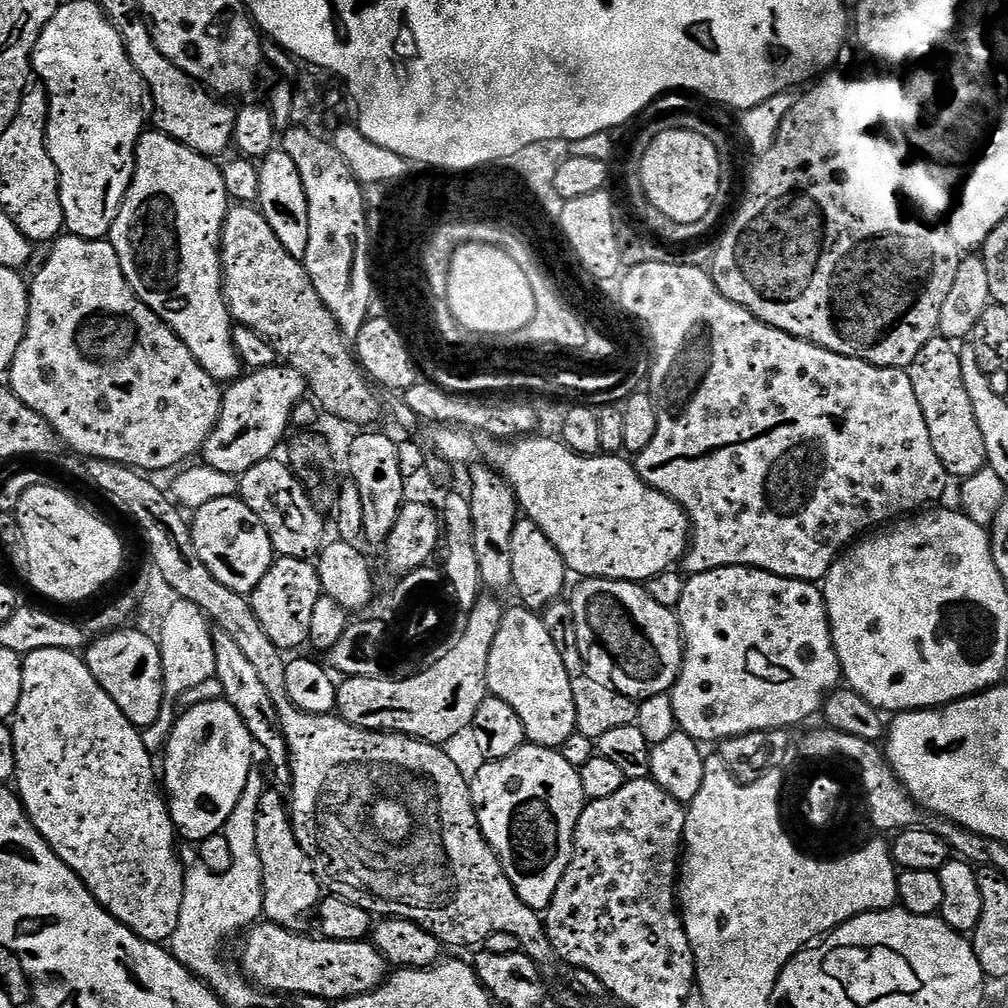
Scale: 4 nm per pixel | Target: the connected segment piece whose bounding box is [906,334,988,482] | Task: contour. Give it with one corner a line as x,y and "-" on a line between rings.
937,334
933,336
922,350
918,350
918,358
907,368
910,382
914,382
914,394
918,394
918,406
922,406
922,418
926,418
926,430
930,430
930,442
934,442
934,454
946,466
949,477
963,482
978,474
988,463
986,442
982,442
982,430
978,430
978,418
974,418
974,406
970,406
970,394
966,394
966,382
962,382
962,362
959,351
953,341

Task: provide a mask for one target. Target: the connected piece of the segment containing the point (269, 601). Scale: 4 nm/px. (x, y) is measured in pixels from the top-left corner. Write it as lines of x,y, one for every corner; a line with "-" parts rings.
281,556
273,559
270,570
266,570
266,578
262,578
250,594
250,603
258,622
262,622
262,630
266,630
266,638
281,650
289,650
308,644
310,621
321,594
320,575
311,559

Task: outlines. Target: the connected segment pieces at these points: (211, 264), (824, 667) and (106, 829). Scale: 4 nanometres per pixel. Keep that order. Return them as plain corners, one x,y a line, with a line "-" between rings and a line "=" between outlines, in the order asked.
145,130
136,144
136,172
110,233
122,274
134,294
174,330
202,370
217,382
239,380
242,375
242,365
232,341
234,321
224,301
224,267
220,264
220,235
229,207
224,173
215,159
190,150
162,131
=
742,566
710,570
706,574
687,577
678,615
680,633
684,636
684,664
680,667
676,685
672,687
670,695
674,706
677,729
690,734
690,738
694,738
698,742
705,742
704,740
719,742
726,738
734,738
758,730
795,729
795,724
810,719
815,712
817,715
823,709
828,693
841,687
840,659
834,650
832,631
828,621
828,607
824,605
823,591
815,583
807,580
791,580
785,576
775,576
757,568
743,568
=
34,650
29,656
23,657
24,669
22,670
22,698
16,707
16,715
10,727
14,734
14,754
16,755
15,791
20,797
24,811
32,820
33,826
46,838
46,842
74,870
74,874
90,890
92,897
110,913
115,920
122,922
134,935
150,941
152,944
163,945
171,941
174,930
178,926
178,918
182,910
182,894
184,893
185,865
180,865
176,857
176,840
178,833
172,825
172,816
168,812
168,805
161,789
158,787
158,772
152,769
153,753
146,750
141,729
135,728
114,706
114,698
98,686
94,674
90,674
88,663
83,655
66,650

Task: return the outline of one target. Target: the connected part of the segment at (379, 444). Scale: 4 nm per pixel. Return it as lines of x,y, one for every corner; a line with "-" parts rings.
364,430
353,438
350,447
350,458
347,475
358,486
359,497
362,500
362,522
364,523
363,539
387,541
390,530
398,518
400,509
405,503
404,484
406,477
398,467
397,441
383,436
376,430

